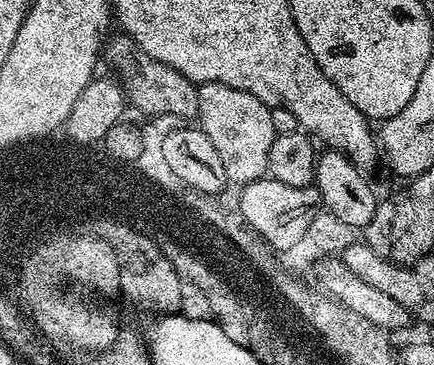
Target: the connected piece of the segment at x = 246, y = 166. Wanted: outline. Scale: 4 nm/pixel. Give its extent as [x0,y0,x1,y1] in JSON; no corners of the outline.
[197,82,274,187]

